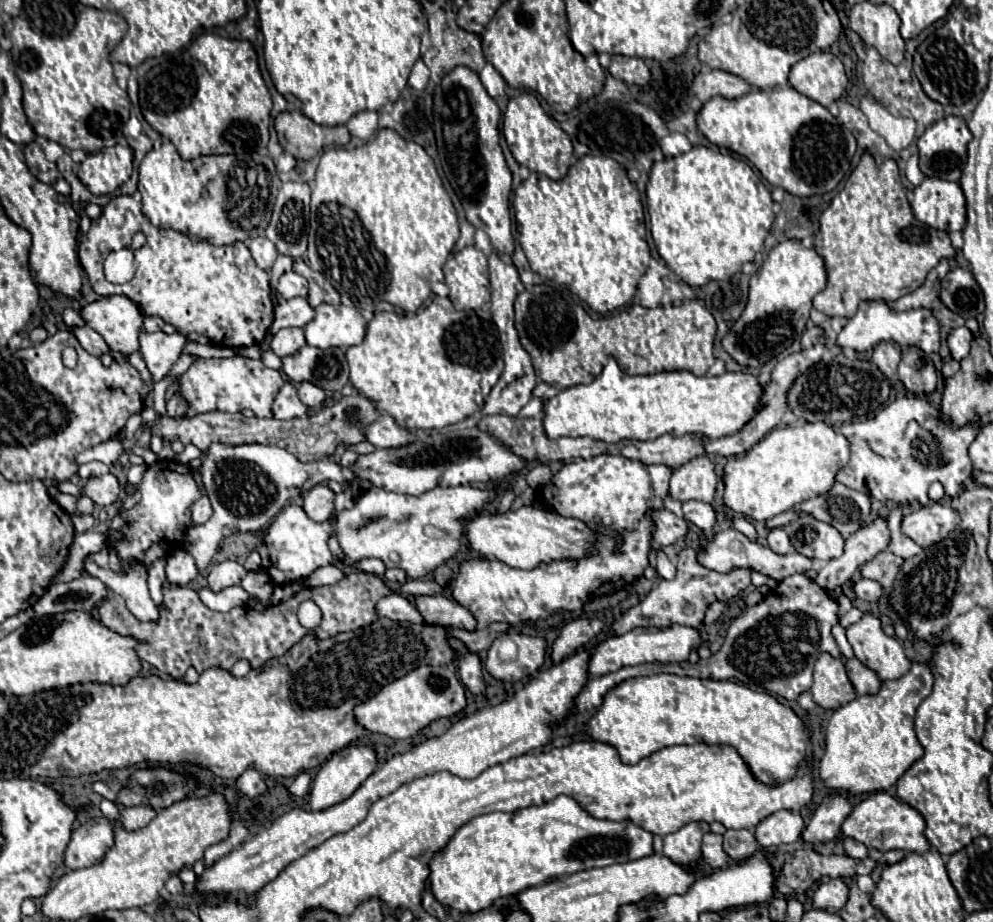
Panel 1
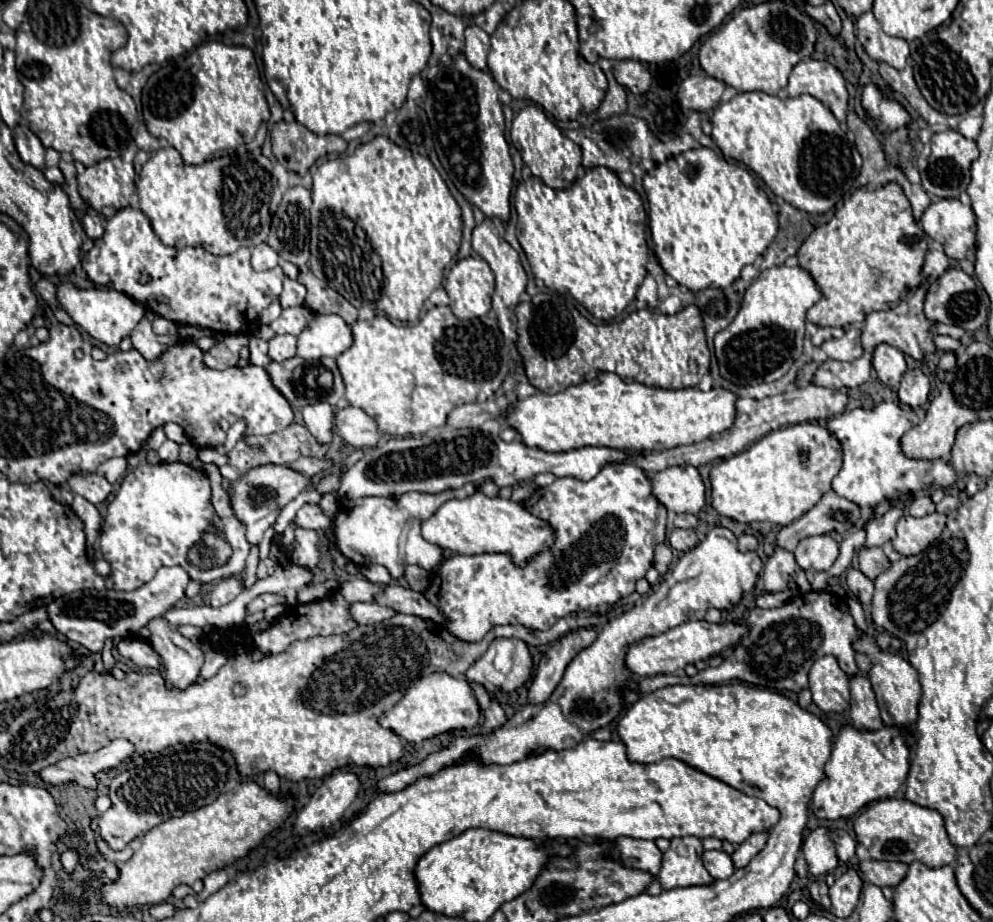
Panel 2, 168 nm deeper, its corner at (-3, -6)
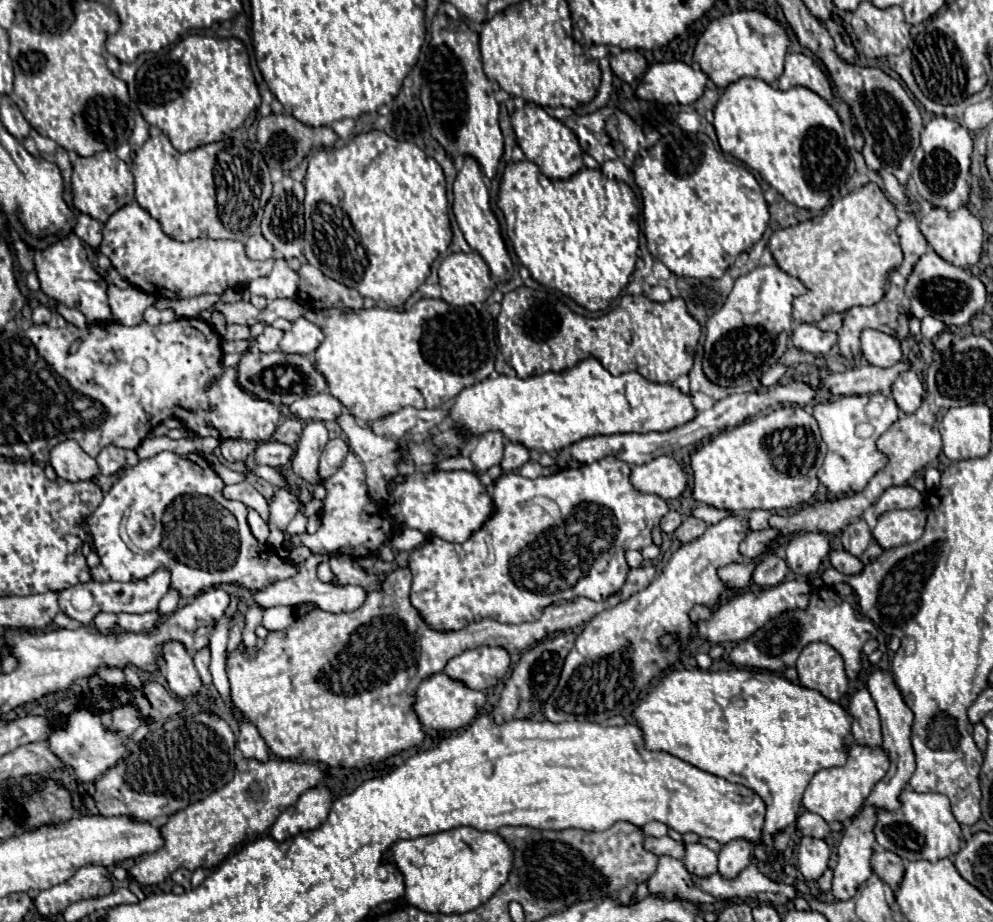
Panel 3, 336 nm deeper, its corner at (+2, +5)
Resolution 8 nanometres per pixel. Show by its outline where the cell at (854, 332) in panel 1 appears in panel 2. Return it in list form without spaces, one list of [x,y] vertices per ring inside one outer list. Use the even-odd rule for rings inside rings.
[[[861,327],[847,329],[841,339],[831,339],[821,345],[821,349],[837,361],[853,361],[863,355],[863,345],[861,345]]]

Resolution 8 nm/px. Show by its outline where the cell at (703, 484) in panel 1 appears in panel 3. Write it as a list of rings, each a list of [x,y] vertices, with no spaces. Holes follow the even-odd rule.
[[[672,456],[654,458],[648,464],[632,466],[630,484],[638,492],[658,494],[664,500],[678,498],[686,488],[686,474]]]

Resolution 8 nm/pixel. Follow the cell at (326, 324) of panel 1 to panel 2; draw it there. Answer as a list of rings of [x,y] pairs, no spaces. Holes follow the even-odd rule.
[[[315,315],[297,339],[297,355],[303,359],[339,357],[353,345],[353,331],[339,315]]]

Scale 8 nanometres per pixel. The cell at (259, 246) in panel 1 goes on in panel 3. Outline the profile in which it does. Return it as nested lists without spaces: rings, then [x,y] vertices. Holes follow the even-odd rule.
[[[254,234],[246,242],[246,256],[252,260],[268,260],[274,256],[274,248],[262,234]]]

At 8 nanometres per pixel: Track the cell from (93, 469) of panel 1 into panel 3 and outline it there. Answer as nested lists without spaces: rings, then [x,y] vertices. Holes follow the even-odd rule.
[[[108,444],[102,448],[102,452],[98,454],[96,462],[98,462],[98,468],[104,476],[110,476],[110,474],[116,474],[120,472],[122,468],[130,468],[130,466],[136,466],[138,464],[138,454],[136,450],[128,450],[128,448],[118,448],[114,444]]]

